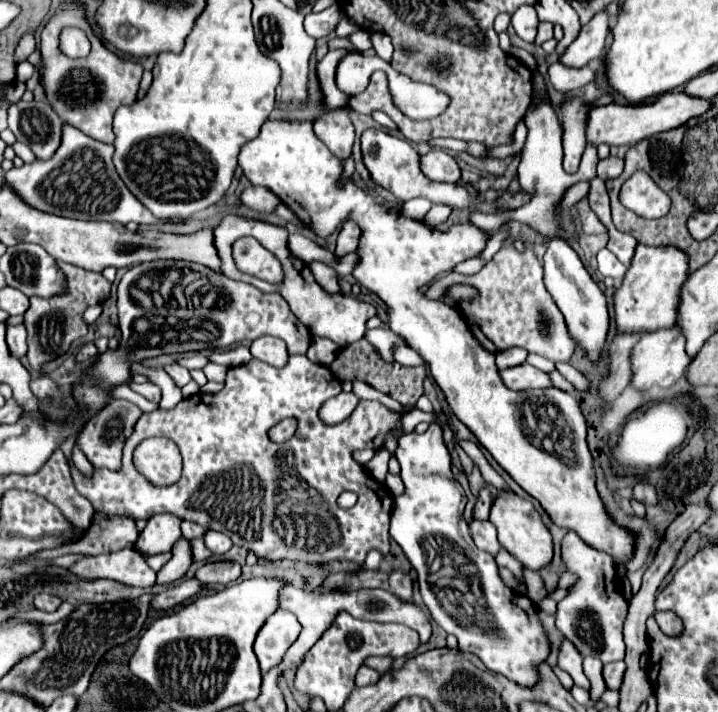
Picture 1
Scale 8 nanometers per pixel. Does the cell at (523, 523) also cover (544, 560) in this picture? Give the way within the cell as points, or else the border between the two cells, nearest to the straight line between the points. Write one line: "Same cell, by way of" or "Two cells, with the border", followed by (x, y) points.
Same cell, by way of (529, 542)

